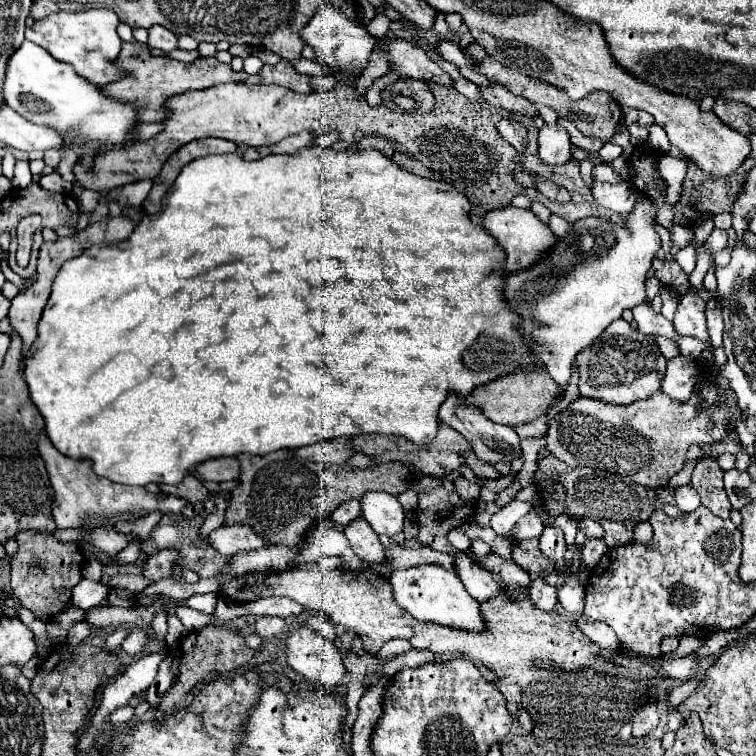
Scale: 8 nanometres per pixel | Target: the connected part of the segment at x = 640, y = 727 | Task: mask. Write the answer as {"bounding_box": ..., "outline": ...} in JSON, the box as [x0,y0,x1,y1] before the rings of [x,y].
{"bounding_box":[633,706,659,738],"outline":[[[643,706],[639,714],[633,716],[633,738],[649,736],[659,726],[659,714],[655,706]]]}

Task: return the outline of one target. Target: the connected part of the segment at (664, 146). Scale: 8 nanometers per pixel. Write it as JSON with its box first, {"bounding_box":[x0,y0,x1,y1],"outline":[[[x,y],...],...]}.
{"bounding_box":[647,124,669,150],"outline":[[[651,124],[647,126],[649,130],[649,142],[653,144],[653,148],[659,148],[659,150],[669,150],[669,140],[667,140],[667,134],[665,130],[659,126],[659,124]]]}

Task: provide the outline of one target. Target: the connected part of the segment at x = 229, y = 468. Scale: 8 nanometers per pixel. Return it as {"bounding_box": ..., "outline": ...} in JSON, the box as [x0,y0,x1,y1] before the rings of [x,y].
{"bounding_box":[197,458,239,482],"outline":[[[217,458],[211,462],[205,462],[197,470],[205,480],[213,482],[227,482],[227,480],[237,480],[239,478],[239,460],[237,458]]]}

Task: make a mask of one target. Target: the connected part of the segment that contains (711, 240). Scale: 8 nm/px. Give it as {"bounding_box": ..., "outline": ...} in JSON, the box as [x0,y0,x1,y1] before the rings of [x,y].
{"bounding_box":[705,230,727,256],"outline":[[[713,230],[711,236],[705,240],[705,246],[711,250],[711,256],[717,254],[719,250],[723,250],[727,246],[727,232],[725,230]]]}

